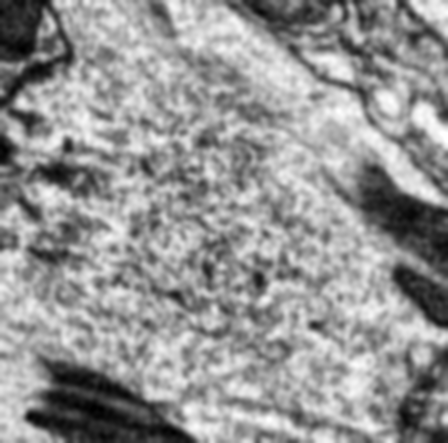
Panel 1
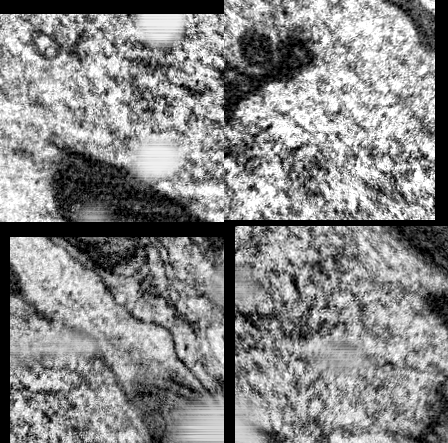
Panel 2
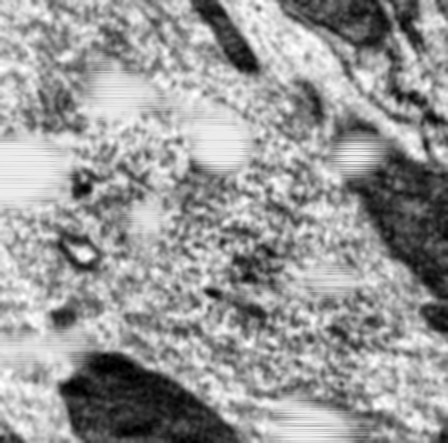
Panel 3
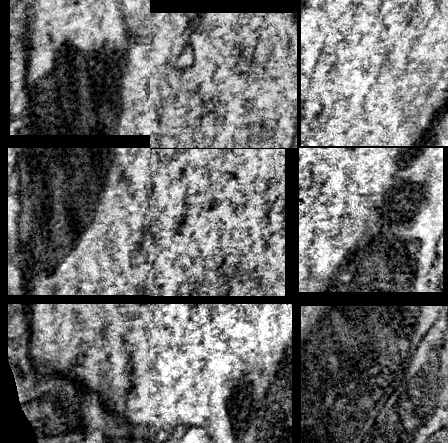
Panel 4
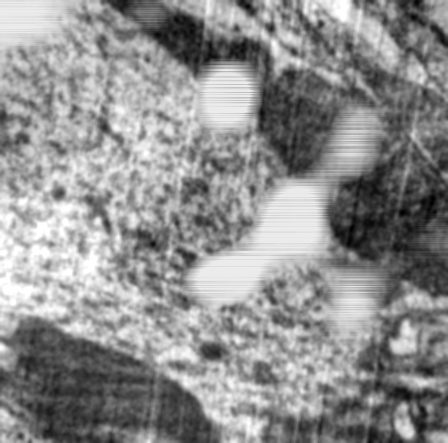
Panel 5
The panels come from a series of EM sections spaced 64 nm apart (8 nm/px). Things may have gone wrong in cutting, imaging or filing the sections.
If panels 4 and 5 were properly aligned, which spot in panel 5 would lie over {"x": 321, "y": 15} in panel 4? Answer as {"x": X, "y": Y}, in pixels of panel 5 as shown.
{"x": 39, "y": 128}

